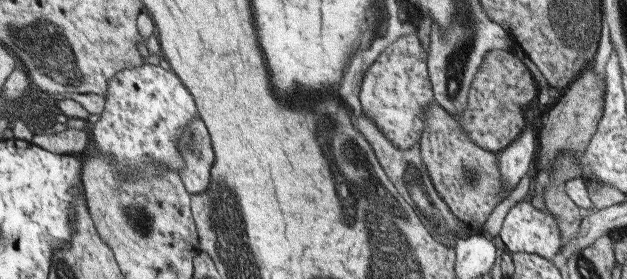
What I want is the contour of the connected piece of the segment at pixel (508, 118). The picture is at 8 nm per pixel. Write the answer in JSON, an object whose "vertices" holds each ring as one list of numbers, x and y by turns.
{"vertices":[[492,49,491,53,487,53,483,67,478,69,475,76,473,87,470,88,470,101,467,104,467,109,459,113,456,119,471,138,471,141,474,141,485,150,497,153,518,138,523,127,525,127,525,117,523,117,521,107,533,100,537,95,538,86,536,81,522,60,516,54,504,49]]}

